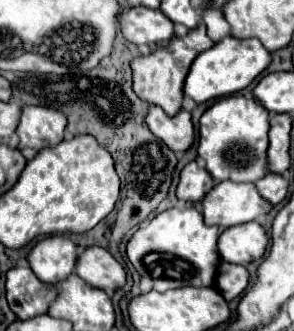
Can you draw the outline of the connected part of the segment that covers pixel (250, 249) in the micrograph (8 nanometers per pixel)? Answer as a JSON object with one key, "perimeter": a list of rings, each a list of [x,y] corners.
{"perimeter":[[[246,222],[242,226],[232,226],[222,232],[218,250],[222,260],[248,266],[250,262],[264,256],[268,248],[268,234],[258,222]]]}

